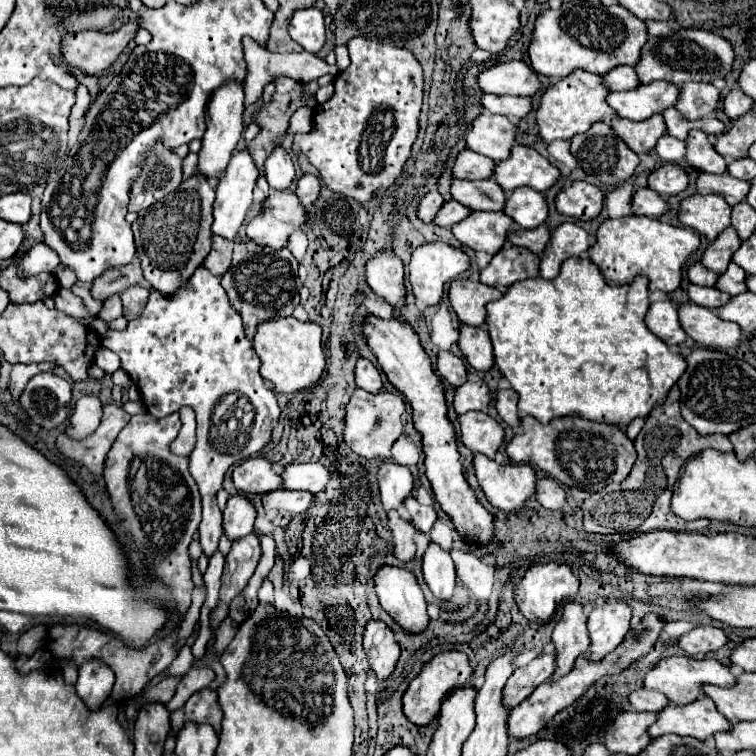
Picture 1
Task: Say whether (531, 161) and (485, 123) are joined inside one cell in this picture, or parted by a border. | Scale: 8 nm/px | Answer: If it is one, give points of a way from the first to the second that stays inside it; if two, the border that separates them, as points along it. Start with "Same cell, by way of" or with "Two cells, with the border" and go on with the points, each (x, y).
Two cells, with the border (495, 162), (506, 160), (506, 158), (510, 155), (510, 150), (512, 149), (512, 146), (515, 144)

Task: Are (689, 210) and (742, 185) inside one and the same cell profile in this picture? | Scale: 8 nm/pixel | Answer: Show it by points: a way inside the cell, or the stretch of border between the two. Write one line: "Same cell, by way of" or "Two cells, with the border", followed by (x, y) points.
Two cells, with the border (697, 193), (703, 195), (719, 194), (728, 203), (728, 206), (731, 207)

